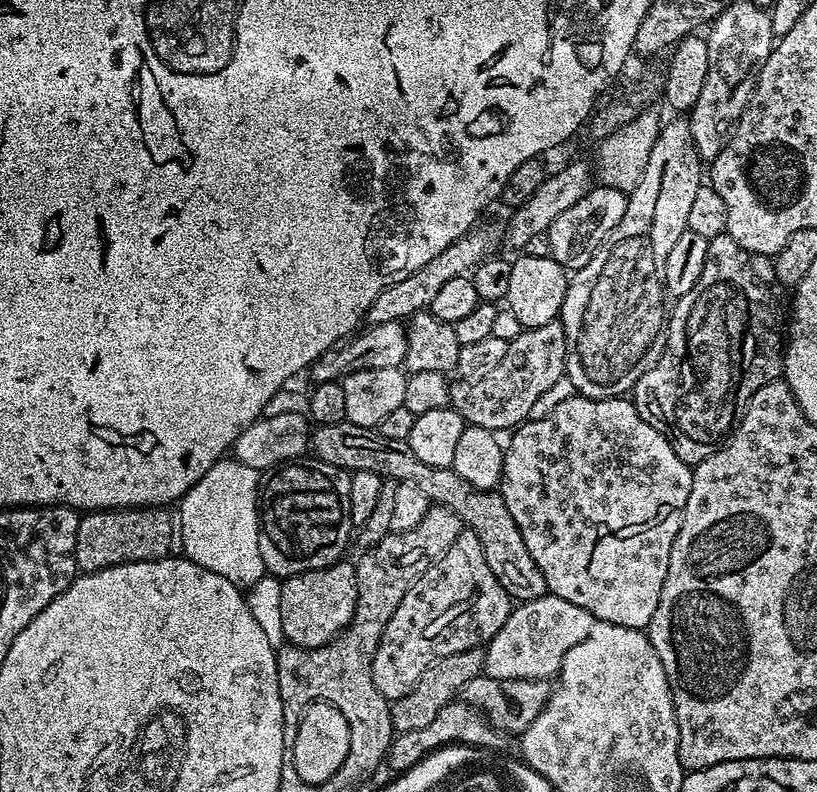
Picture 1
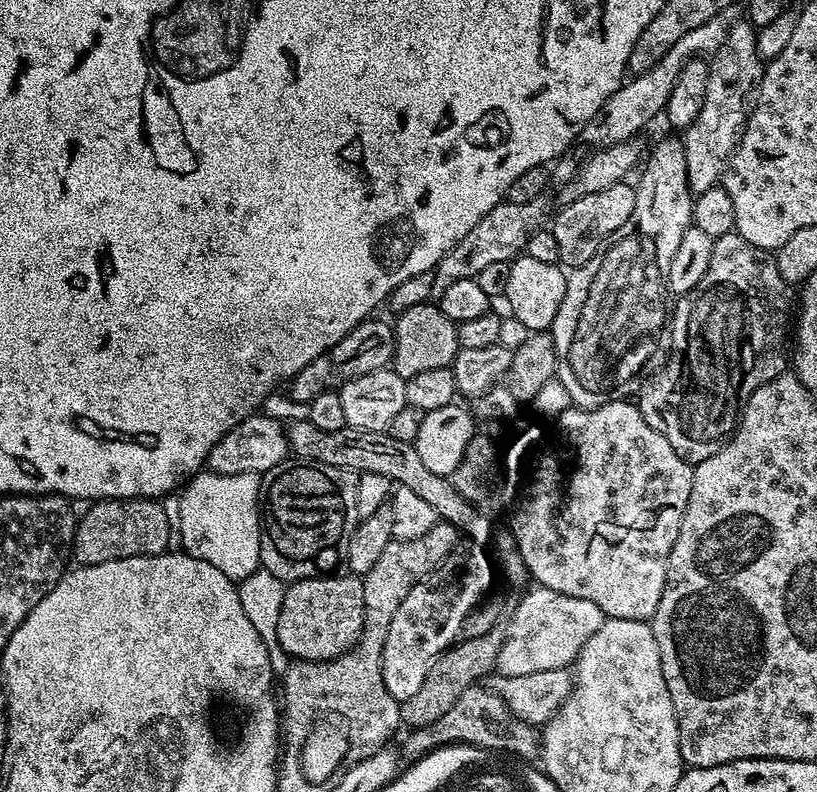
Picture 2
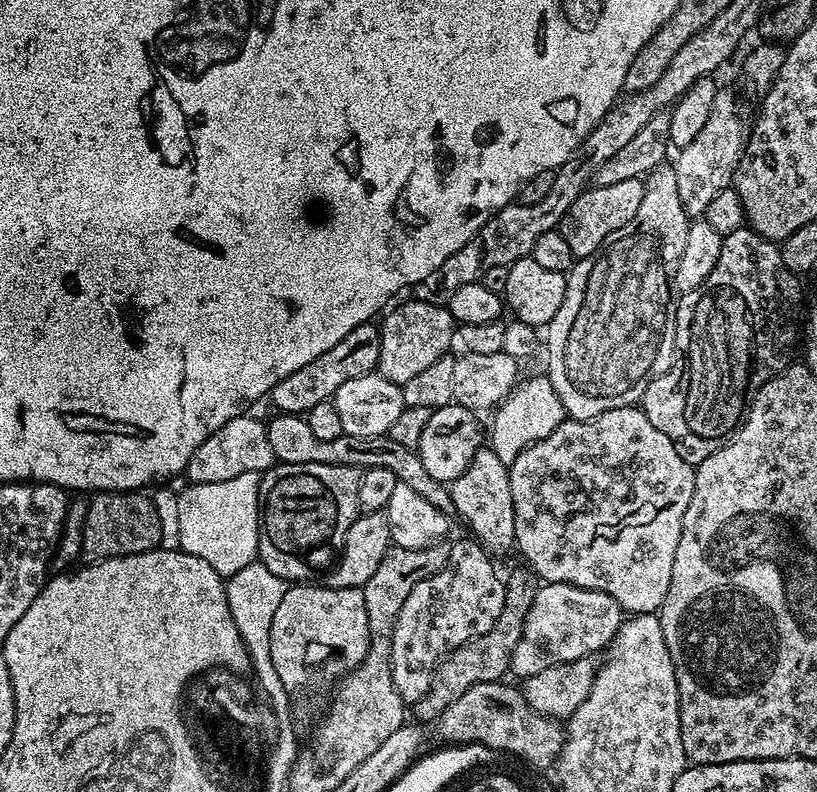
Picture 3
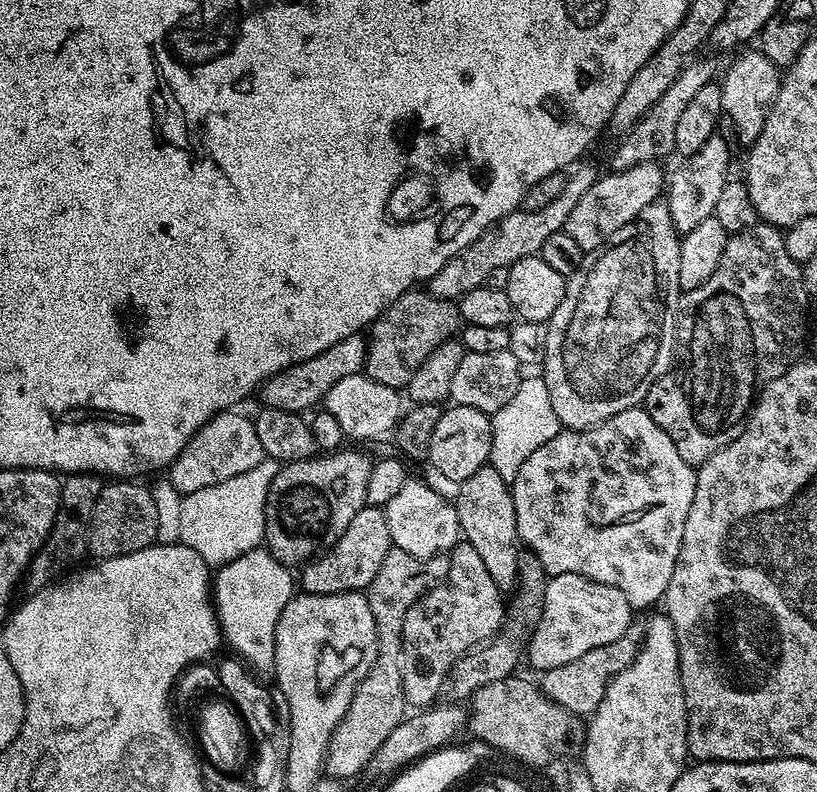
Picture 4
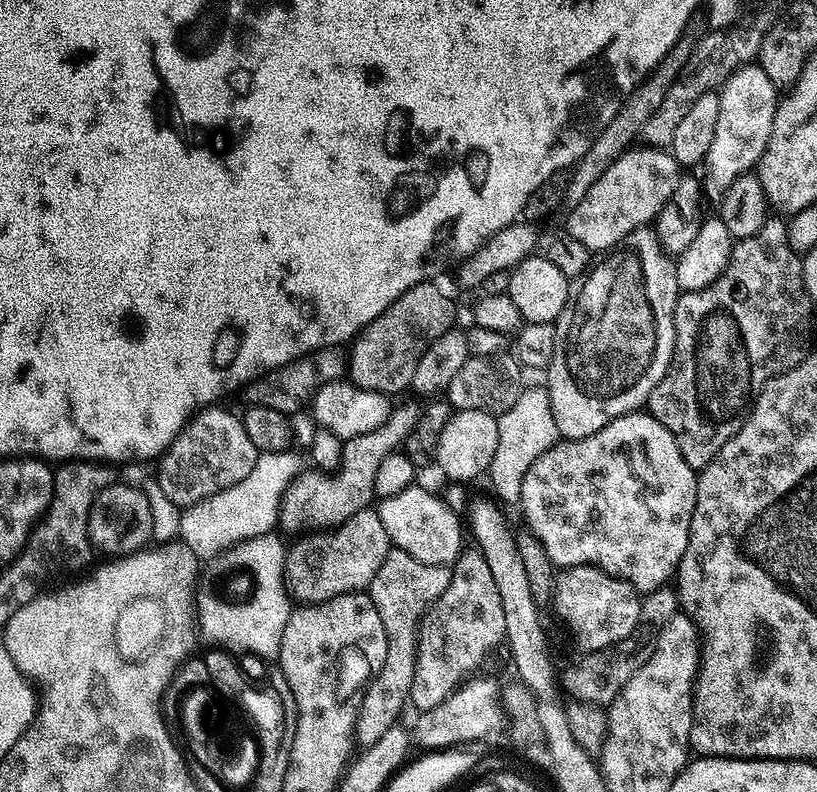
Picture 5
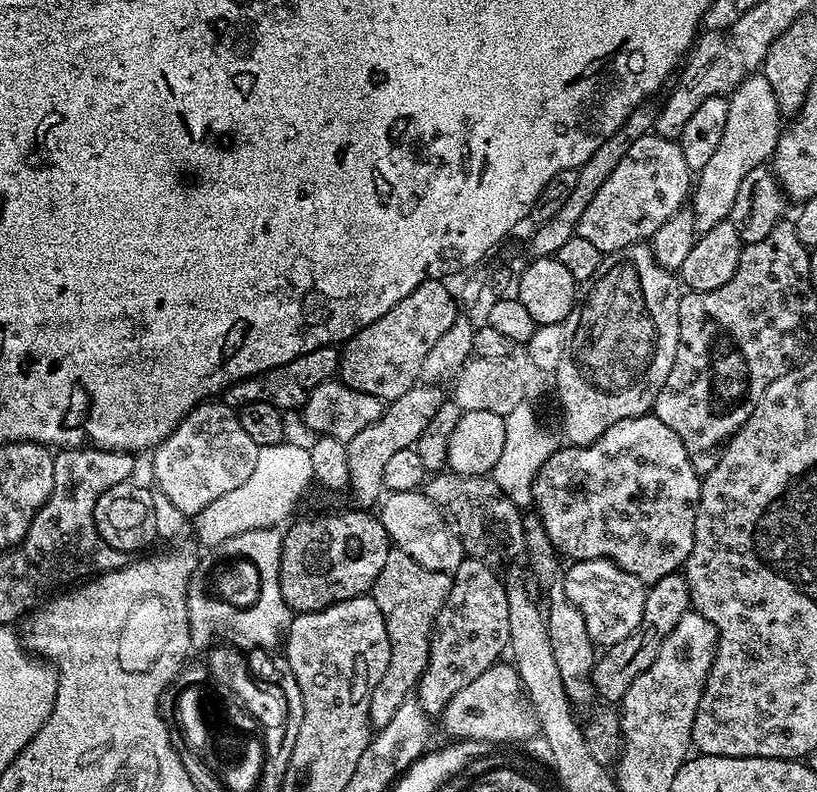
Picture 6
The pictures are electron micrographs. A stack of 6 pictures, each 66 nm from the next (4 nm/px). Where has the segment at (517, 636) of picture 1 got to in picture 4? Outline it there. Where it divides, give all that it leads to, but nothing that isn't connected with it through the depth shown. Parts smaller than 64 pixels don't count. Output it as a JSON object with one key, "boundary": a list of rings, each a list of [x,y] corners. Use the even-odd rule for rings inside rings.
{"boundary":[[[582,574],[553,576],[546,586],[540,620],[526,641],[526,664],[536,674],[554,670],[554,666],[566,666],[566,662],[574,662],[574,658],[582,658],[582,654],[626,635],[631,629],[628,627],[632,624],[632,615],[632,603],[614,586],[594,582]]]}

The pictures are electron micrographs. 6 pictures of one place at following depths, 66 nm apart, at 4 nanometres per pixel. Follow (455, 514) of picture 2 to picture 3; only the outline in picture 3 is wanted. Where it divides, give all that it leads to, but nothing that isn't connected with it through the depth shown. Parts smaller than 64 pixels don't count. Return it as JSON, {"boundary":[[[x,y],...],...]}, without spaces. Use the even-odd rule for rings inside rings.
{"boundary":[[[281,412],[273,415],[273,420],[267,421],[268,437],[270,438],[270,448],[272,455],[279,463],[282,464],[341,464],[342,466],[351,466],[351,468],[363,470],[365,468],[373,468],[374,466],[386,466],[386,470],[394,470],[397,481],[401,484],[409,484],[411,488],[422,494],[422,498],[426,498],[426,502],[433,503],[438,506],[438,510],[451,513],[453,511],[451,494],[449,485],[443,484],[438,478],[430,478],[430,474],[426,474],[426,466],[422,466],[422,458],[419,451],[415,447],[407,448],[400,440],[395,440],[395,435],[386,436],[346,436],[342,435],[329,441],[319,439],[317,435],[310,430],[307,419],[303,415],[293,414],[290,412]]]}

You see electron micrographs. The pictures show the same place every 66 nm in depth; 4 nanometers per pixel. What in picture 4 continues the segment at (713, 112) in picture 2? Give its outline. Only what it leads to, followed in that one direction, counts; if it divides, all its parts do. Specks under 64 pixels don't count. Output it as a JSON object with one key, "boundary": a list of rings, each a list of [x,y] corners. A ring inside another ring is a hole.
{"boundary":[[[713,134],[700,150],[692,156],[683,157],[679,161],[680,165],[670,172],[666,180],[666,203],[677,232],[683,234],[694,230],[694,226],[699,226],[706,218],[714,215],[718,197],[730,179],[728,163],[731,160],[727,142],[720,134]]]}

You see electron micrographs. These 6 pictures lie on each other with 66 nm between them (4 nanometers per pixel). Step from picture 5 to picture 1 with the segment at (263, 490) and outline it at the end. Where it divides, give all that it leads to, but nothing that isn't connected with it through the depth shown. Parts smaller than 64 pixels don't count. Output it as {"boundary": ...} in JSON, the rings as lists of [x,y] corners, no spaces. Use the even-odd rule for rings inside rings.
{"boundary":[[[221,458],[217,464],[210,466],[210,470],[206,470],[206,474],[202,474],[202,478],[198,478],[198,482],[194,482],[194,486],[190,486],[190,490],[178,502],[180,508],[180,516],[178,512],[178,544],[182,549],[183,555],[189,560],[198,562],[198,566],[206,566],[206,570],[214,570],[214,574],[222,574],[222,578],[226,578],[226,582],[234,582],[237,588],[248,590],[253,584],[258,583],[266,575],[264,568],[261,549],[260,549],[260,509],[258,507],[258,493],[262,487],[262,472],[259,468],[251,468],[242,462],[238,462],[234,458]]]}

